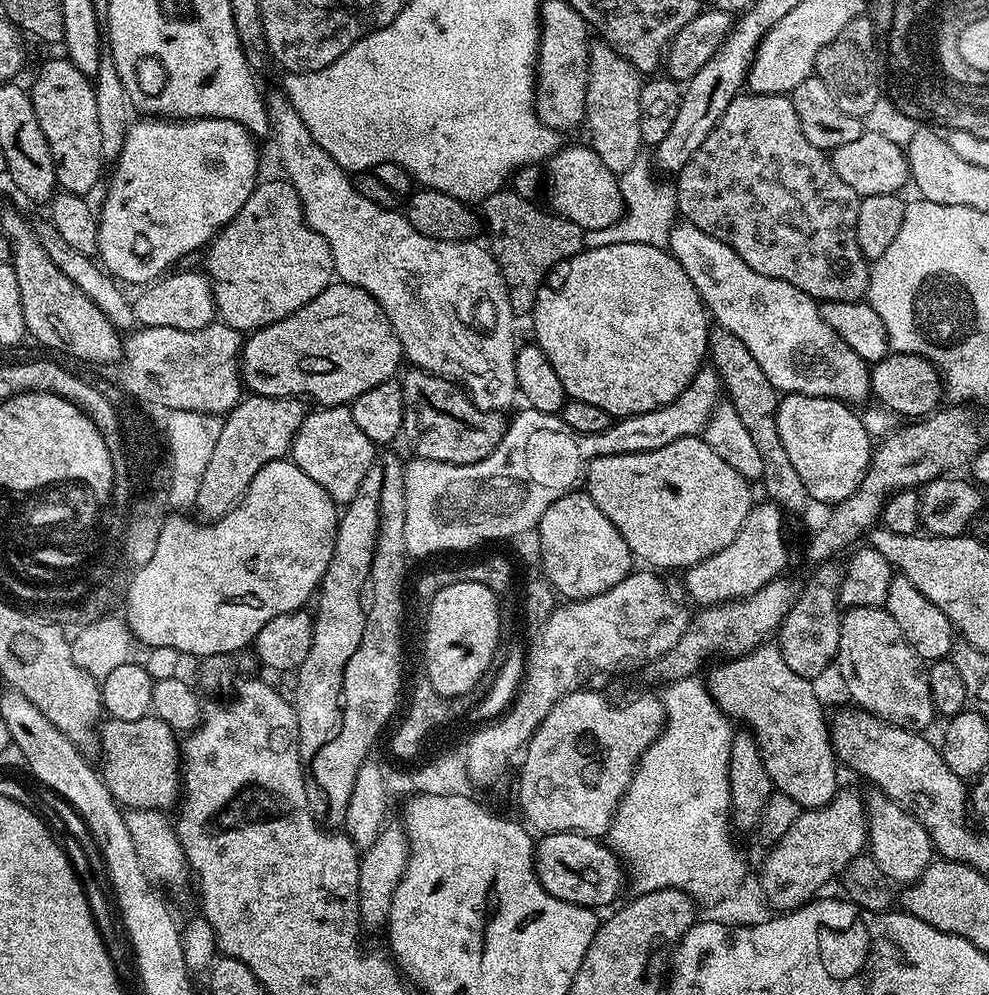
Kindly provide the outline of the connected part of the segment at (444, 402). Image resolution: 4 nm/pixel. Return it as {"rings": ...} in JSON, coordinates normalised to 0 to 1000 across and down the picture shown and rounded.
{"rings":[[[417,368],[407,375],[406,389],[408,391],[408,429],[407,441],[413,441],[413,446],[418,450],[420,457],[426,462],[442,462],[456,466],[478,466],[491,460],[502,451],[504,444],[508,444],[512,422],[505,414],[492,414],[474,400],[472,394],[463,386],[441,378],[437,374],[428,374],[425,370]]]}

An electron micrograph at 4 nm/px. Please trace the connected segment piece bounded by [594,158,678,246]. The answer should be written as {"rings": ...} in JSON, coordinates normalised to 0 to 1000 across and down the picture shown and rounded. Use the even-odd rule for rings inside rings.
{"rings":[[[647,159],[636,170],[625,177],[627,194],[631,200],[631,208],[634,216],[643,217],[643,221],[628,223],[620,229],[611,229],[602,234],[601,241],[604,246],[609,245],[662,245],[674,246],[675,236],[679,234],[679,228],[686,224],[686,210],[684,207],[684,195],[678,184],[670,185],[663,181],[664,174],[660,166],[651,159]]]}

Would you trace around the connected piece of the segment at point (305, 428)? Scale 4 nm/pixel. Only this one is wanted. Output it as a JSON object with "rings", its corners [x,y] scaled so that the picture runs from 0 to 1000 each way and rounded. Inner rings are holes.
{"rings":[[[324,408],[319,412],[321,414],[312,413],[308,417],[295,445],[293,461],[305,476],[313,476],[313,480],[317,480],[341,508],[350,509],[358,496],[362,496],[362,488],[366,488],[370,472],[374,472],[380,462],[382,450],[370,436],[366,436],[362,424],[358,424],[355,409]]]}

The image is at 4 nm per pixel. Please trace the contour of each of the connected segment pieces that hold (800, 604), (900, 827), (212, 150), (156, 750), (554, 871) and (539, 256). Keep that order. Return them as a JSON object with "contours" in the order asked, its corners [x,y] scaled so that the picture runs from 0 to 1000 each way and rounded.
{"contours":[[[[844,564],[826,568],[816,587],[810,590],[808,601],[800,610],[785,639],[785,648],[791,657],[792,665],[803,677],[824,684],[835,671],[842,668],[850,640],[850,614],[848,591],[852,574]]],[[[882,794],[876,800],[878,818],[877,855],[888,866],[888,874],[906,890],[917,890],[938,873],[944,863],[942,844],[938,835],[931,830],[912,810],[908,810],[896,798]]],[[[165,119],[138,120],[130,124],[127,143],[123,143],[123,155],[112,166],[113,178],[110,179],[109,190],[105,193],[105,206],[99,209],[99,224],[97,227],[99,247],[97,251],[100,264],[110,277],[124,283],[126,286],[149,287],[154,282],[161,281],[175,267],[181,266],[178,264],[185,257],[200,252],[202,248],[203,252],[223,229],[229,228],[239,218],[241,211],[245,211],[245,207],[249,207],[249,199],[253,199],[253,195],[259,190],[261,184],[259,172],[263,169],[263,157],[259,154],[260,142],[245,126],[236,121],[183,121],[179,123]]],[[[156,719],[145,720],[135,726],[123,726],[122,724],[115,724],[112,722],[106,723],[99,732],[99,744],[101,740],[101,768],[99,767],[100,775],[105,781],[105,788],[111,794],[111,798],[117,803],[118,808],[124,810],[126,813],[131,812],[160,812],[163,814],[171,814],[170,812],[177,813],[180,805],[184,800],[184,780],[180,775],[180,769],[184,764],[184,752],[180,747],[180,738],[172,730],[168,730],[168,726],[164,726]]],[[[551,836],[541,845],[542,881],[544,886],[560,903],[568,907],[583,909],[589,913],[607,915],[610,909],[615,909],[627,896],[627,891],[633,888],[633,873],[626,860],[608,846],[604,841],[590,840],[587,836]]],[[[519,191],[501,193],[487,203],[487,225],[491,237],[493,233],[492,244],[497,258],[508,271],[516,295],[516,308],[522,316],[537,315],[542,306],[542,292],[550,284],[551,277],[563,265],[584,256],[593,248],[592,230],[561,212],[553,208],[545,209],[542,205],[537,200],[526,198]]]]}

